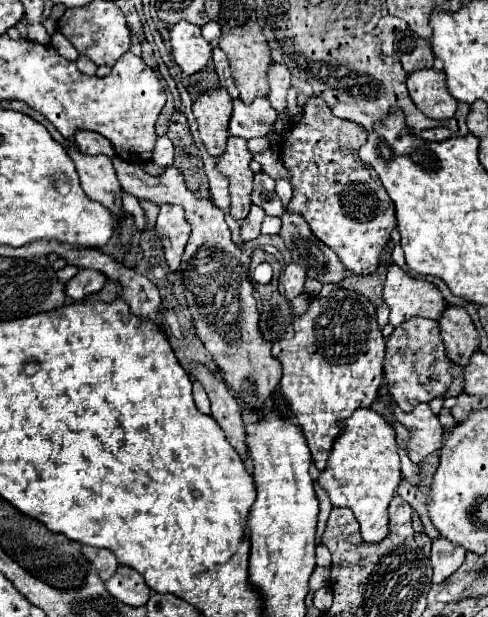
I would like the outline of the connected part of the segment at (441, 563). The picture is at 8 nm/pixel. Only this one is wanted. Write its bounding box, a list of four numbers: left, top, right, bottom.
[430,538,466,584]

